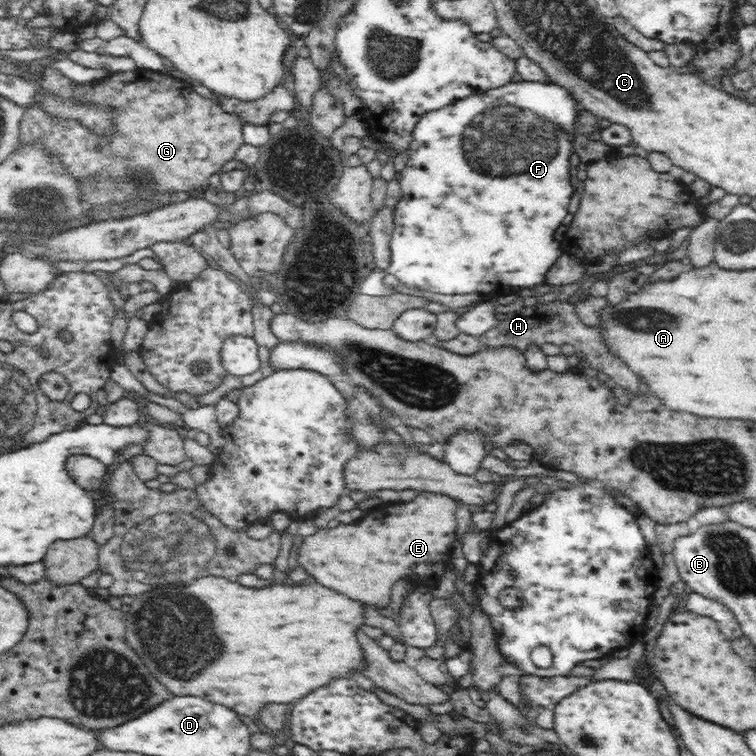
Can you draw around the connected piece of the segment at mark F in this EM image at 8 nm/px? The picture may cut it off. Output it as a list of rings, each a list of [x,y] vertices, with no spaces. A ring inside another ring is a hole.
[[[517,78],[504,86],[491,88],[484,94],[454,101],[440,110],[427,111],[420,116],[412,130],[412,142],[407,149],[410,158],[400,172],[402,178],[398,186],[402,194],[393,210],[394,224],[389,242],[391,264],[388,264],[385,272],[394,274],[406,286],[449,295],[478,292],[487,297],[503,297],[522,288],[531,288],[544,283],[546,272],[563,252],[563,243],[554,238],[554,232],[562,224],[564,216],[568,216],[568,204],[574,192],[570,184],[570,174],[568,174],[570,170],[568,160],[570,160],[570,154],[574,153],[572,138],[576,132],[572,124],[576,120],[576,112],[579,109],[580,106],[572,100],[572,96],[560,86],[522,81]]]

